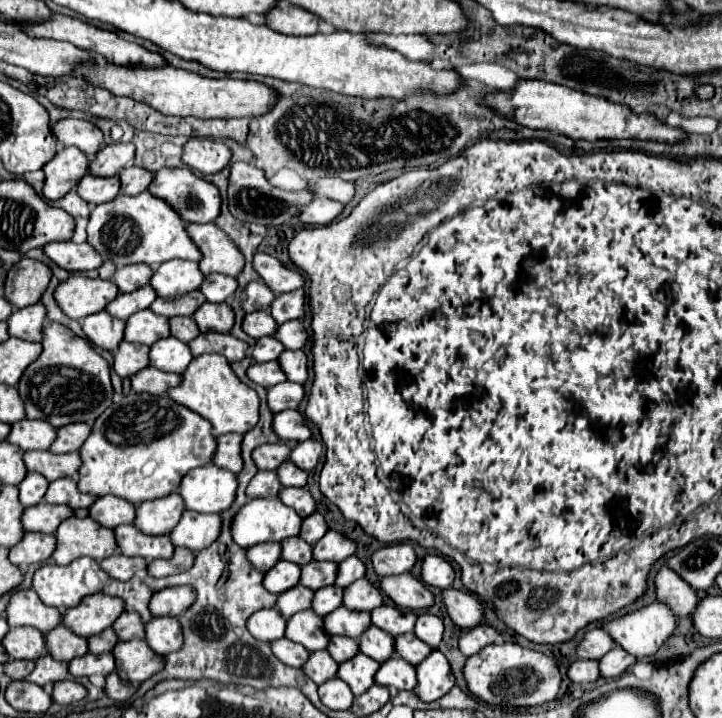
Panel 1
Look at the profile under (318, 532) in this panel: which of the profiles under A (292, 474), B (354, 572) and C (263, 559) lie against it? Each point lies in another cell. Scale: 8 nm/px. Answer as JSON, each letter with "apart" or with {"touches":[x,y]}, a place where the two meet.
{"A":"apart","B":"apart","C":"apart"}

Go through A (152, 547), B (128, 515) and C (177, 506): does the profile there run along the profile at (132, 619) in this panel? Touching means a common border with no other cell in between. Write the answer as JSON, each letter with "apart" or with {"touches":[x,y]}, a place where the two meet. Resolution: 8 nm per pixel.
{"A":"apart","B":"apart","C":"apart"}

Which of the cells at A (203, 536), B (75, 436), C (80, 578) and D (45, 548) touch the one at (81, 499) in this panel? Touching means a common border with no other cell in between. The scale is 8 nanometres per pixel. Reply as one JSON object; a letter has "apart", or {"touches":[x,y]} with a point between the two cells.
{"A":"apart","B":"apart","C":"apart","D":"apart"}

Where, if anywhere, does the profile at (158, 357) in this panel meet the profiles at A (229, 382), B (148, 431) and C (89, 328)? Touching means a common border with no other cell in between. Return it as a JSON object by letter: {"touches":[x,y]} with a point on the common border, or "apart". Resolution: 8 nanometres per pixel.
{"A":{"touches":[187,366]},"B":"apart","C":"apart"}

